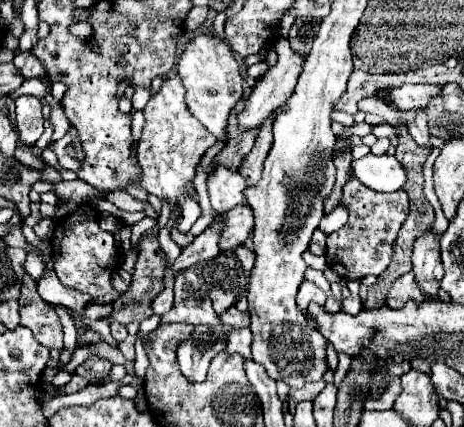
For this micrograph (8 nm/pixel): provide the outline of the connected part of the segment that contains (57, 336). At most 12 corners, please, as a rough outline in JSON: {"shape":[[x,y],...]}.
{"shape":[[31,275],[19,295],[21,325],[49,350],[61,351],[63,327],[41,301]]}

